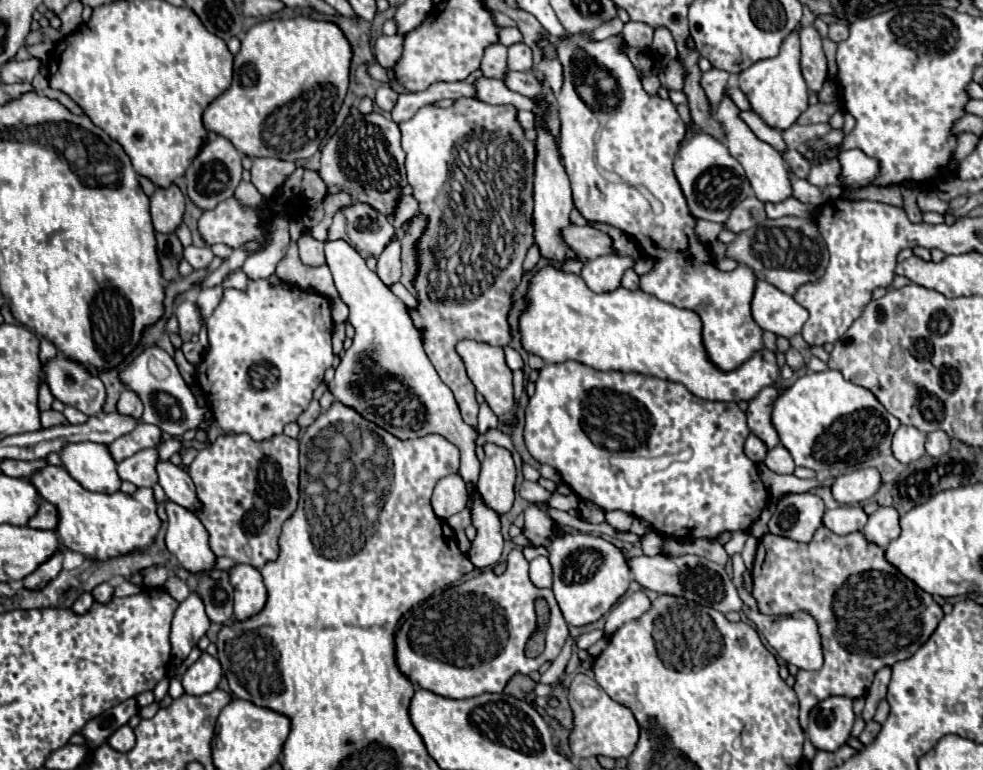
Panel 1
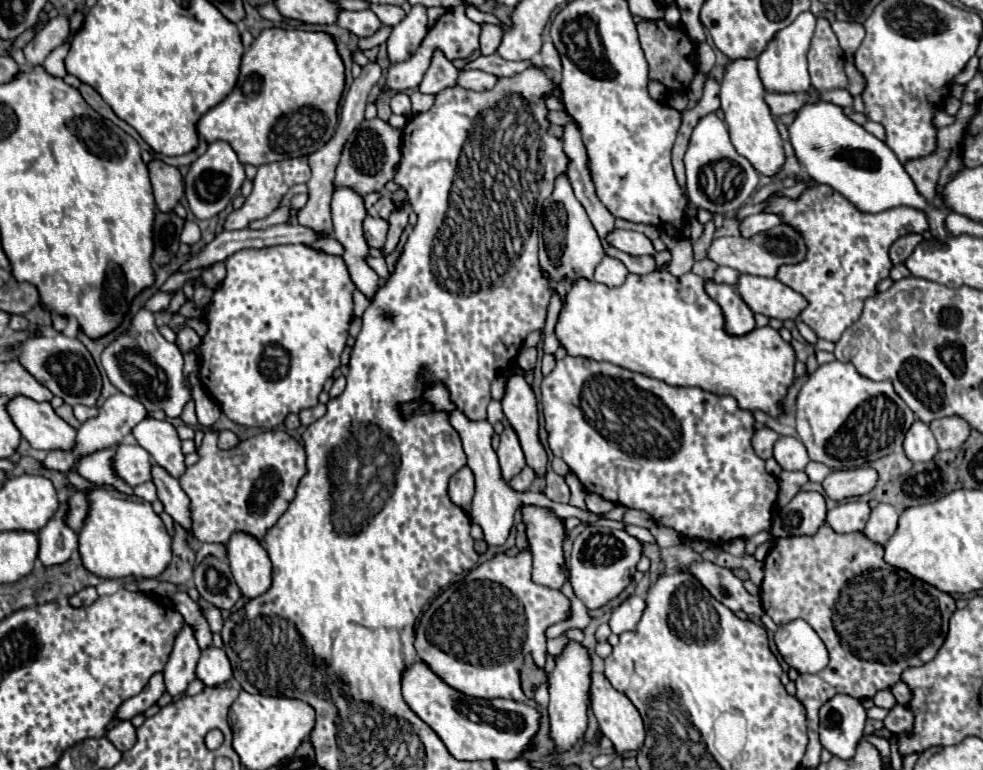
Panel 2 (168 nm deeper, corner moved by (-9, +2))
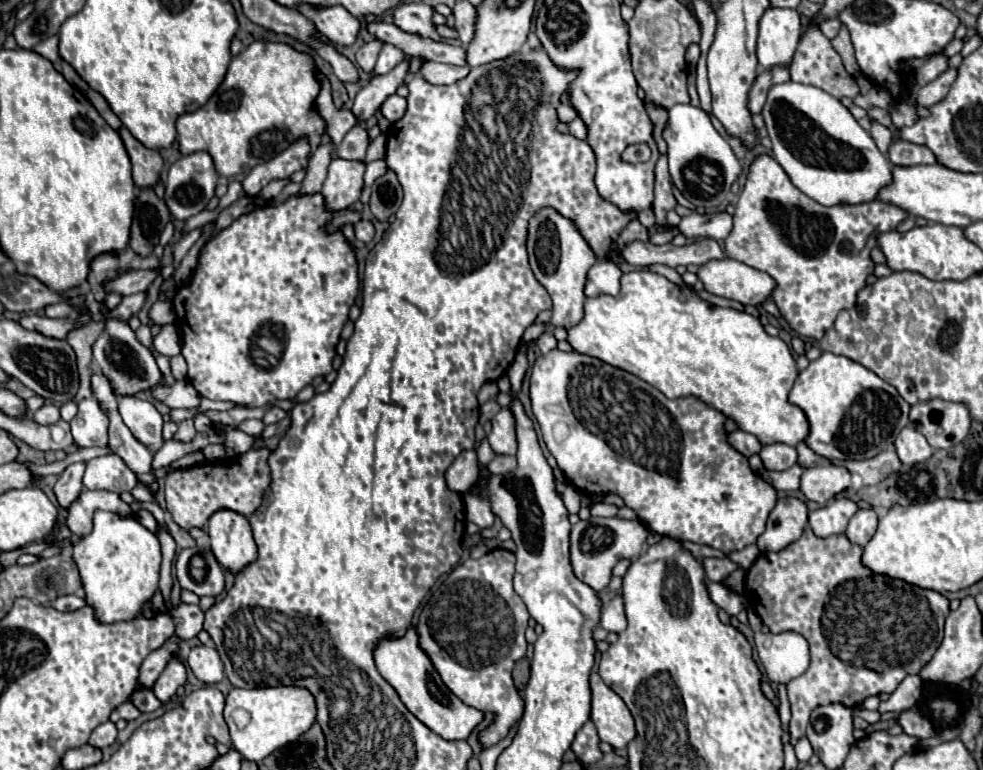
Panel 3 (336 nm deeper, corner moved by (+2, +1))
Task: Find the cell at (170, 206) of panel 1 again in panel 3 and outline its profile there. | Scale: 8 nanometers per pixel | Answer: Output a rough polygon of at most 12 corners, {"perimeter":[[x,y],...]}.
{"perimeter":[[119,129],[133,165],[135,185],[155,185],[163,169],[157,149]]}

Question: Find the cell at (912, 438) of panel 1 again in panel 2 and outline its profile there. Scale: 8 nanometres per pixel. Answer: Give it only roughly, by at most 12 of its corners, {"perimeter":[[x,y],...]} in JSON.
{"perimeter":[[916,420],[904,440],[912,462],[926,462],[938,452],[928,424]]}

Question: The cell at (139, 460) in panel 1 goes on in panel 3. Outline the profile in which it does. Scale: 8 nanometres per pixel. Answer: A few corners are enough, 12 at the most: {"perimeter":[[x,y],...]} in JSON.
{"perimeter":[[115,455],[87,461],[87,489],[131,491],[137,475]]}

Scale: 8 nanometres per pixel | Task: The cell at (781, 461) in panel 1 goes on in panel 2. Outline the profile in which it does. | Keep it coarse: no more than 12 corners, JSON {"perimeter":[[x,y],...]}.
{"perimeter":[[794,436],[774,444],[782,470],[804,470],[810,462],[804,444]]}

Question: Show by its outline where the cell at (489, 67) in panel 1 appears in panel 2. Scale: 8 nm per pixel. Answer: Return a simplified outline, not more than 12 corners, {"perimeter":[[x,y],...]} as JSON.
{"perimeter":[[482,24],[480,52],[496,54],[502,42],[502,28]]}

